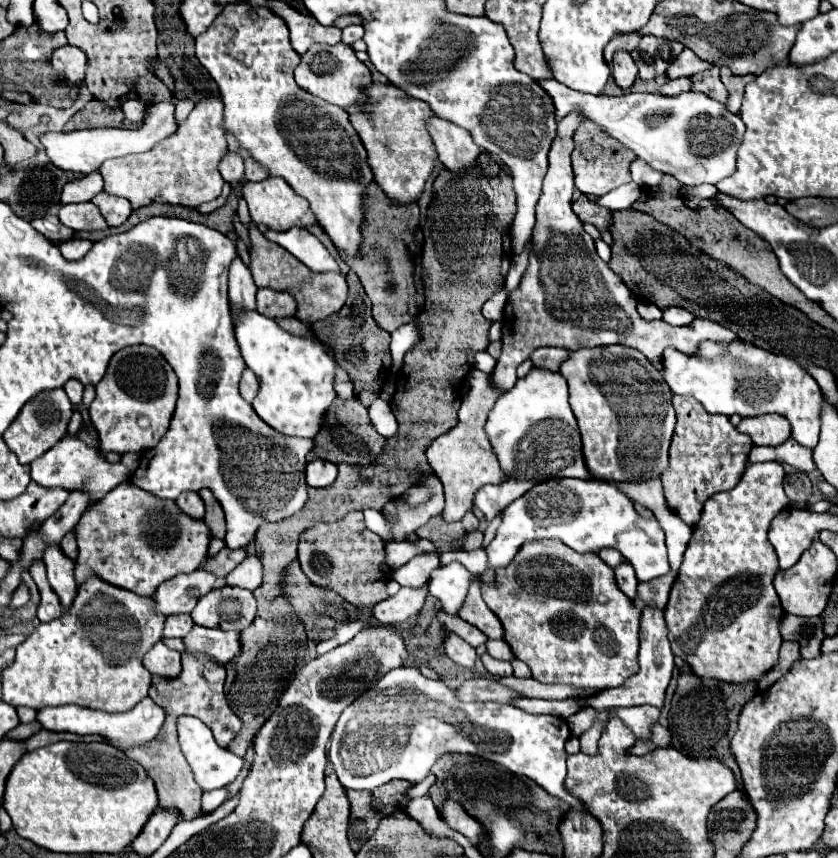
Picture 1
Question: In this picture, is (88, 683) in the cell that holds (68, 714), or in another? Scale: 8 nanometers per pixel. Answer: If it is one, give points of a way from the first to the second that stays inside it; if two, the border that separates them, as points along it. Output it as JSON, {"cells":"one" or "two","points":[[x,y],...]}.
{"cells":"two","points":[[37,712],[40,709],[74,704],[106,713],[127,713],[135,709],[135,706],[140,704],[140,701],[149,697]]}

